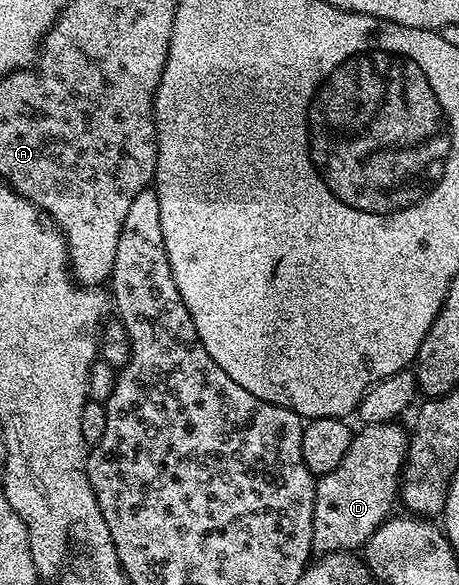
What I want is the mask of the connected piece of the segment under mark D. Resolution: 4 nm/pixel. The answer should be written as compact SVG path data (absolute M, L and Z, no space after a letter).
M397 422L361 426L354 431L351 446L347 446L347 454L343 454L343 462L339 462L333 472L317 480L313 515L314 553L353 552L360 549L369 541L371 534L375 534L378 526L389 519L394 511L393 503L396 505L399 500L401 472L405 469L405 459L409 453L409 438L410 433Z

